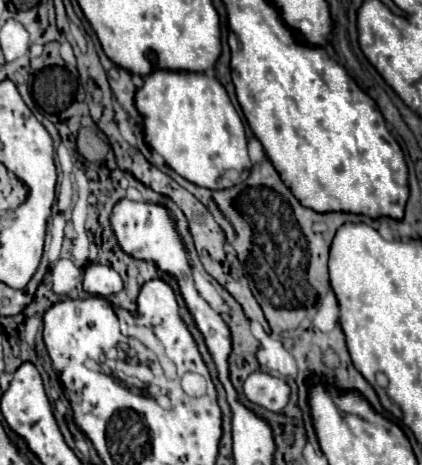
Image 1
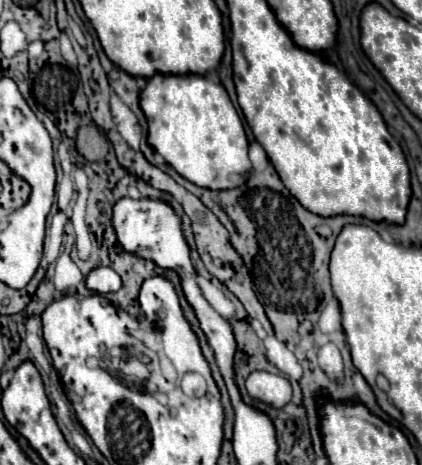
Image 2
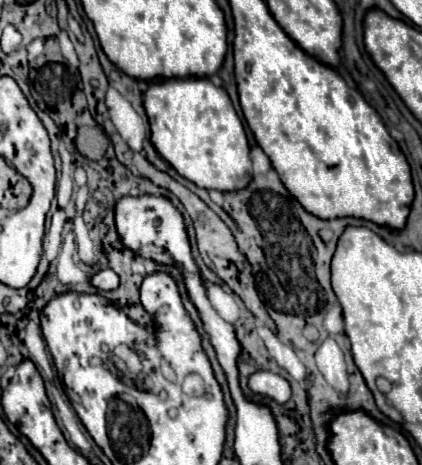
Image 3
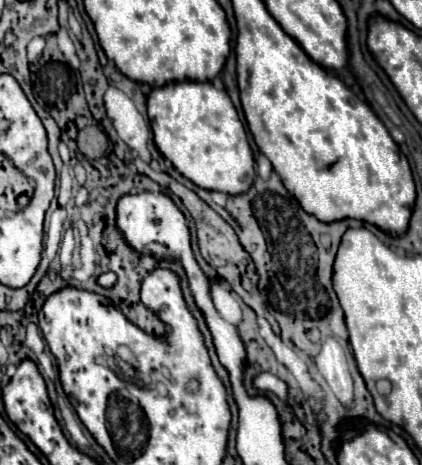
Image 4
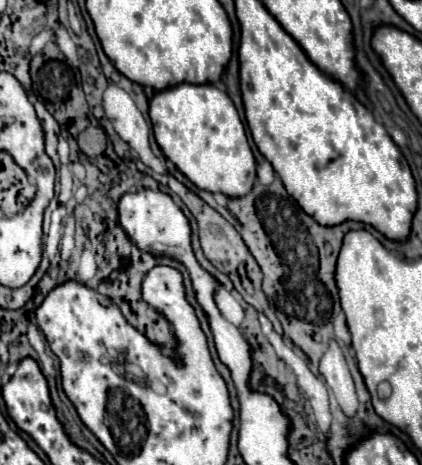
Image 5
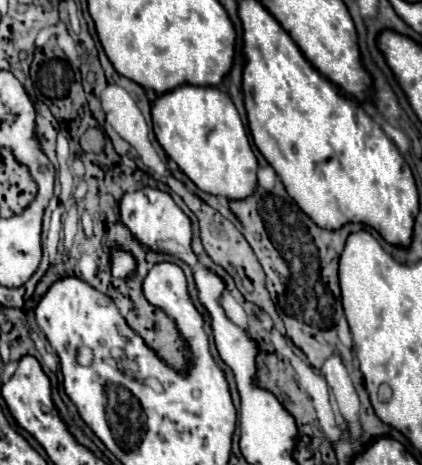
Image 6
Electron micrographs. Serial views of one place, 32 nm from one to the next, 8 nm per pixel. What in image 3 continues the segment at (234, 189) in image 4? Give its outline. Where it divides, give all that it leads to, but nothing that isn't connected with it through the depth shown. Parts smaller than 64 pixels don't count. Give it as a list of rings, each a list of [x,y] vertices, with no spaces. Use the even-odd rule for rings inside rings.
[[[172,78],[150,82],[144,94],[152,144],[174,170],[206,190],[238,192],[252,182],[250,146],[230,96],[208,78]]]

